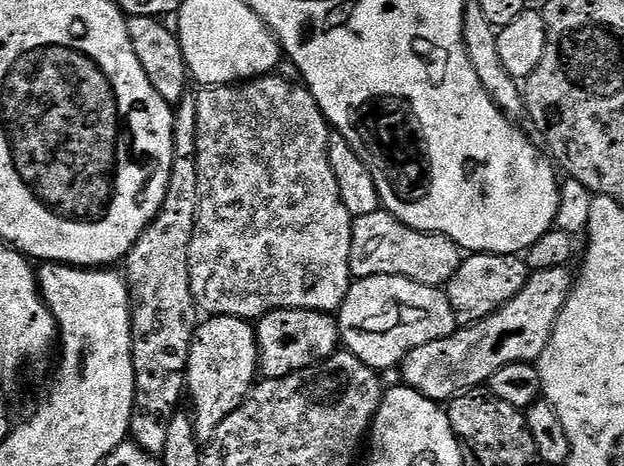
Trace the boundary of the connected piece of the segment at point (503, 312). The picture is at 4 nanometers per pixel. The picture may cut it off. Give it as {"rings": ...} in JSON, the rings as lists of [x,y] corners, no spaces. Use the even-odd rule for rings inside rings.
{"rings":[[[563,268],[533,273],[523,291],[502,309],[487,315],[487,319],[459,327],[450,337],[415,347],[401,361],[400,380],[427,399],[448,403],[460,393],[484,386],[499,367],[524,361],[536,363],[551,339],[559,311],[563,311],[569,292],[573,290],[575,277],[569,272],[568,268]]]}

